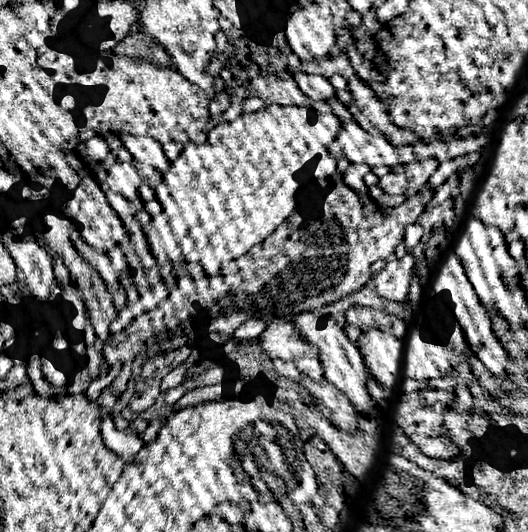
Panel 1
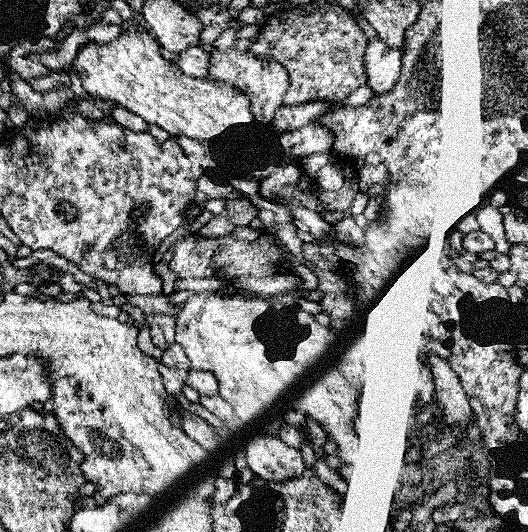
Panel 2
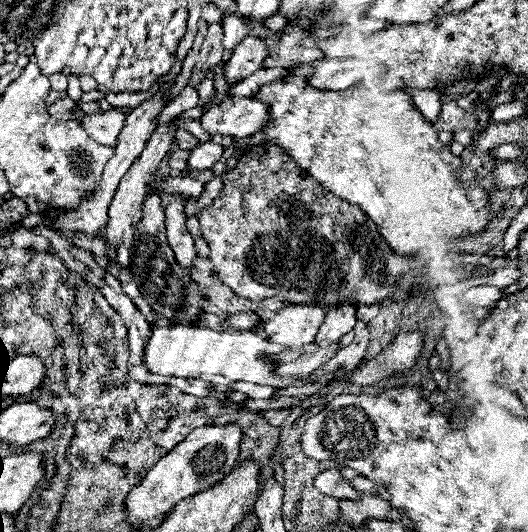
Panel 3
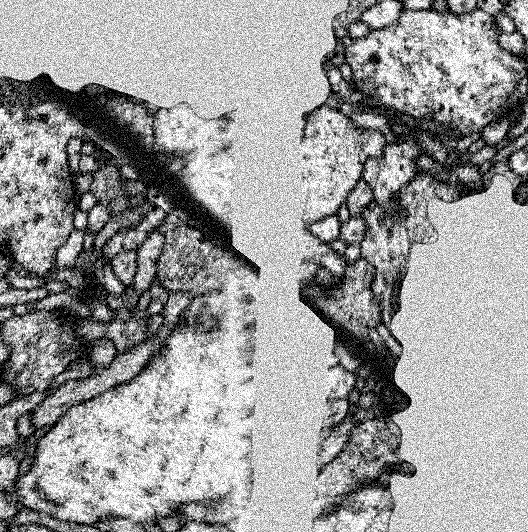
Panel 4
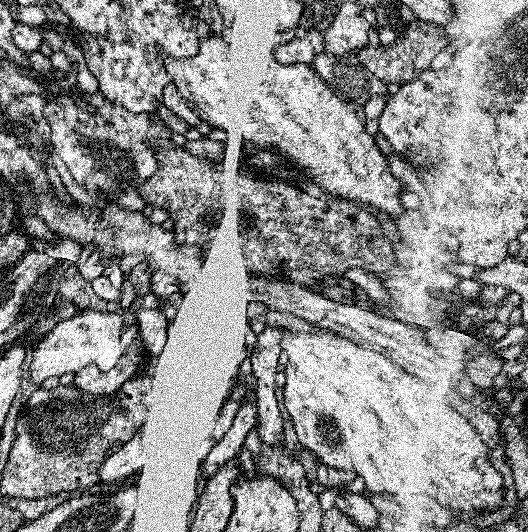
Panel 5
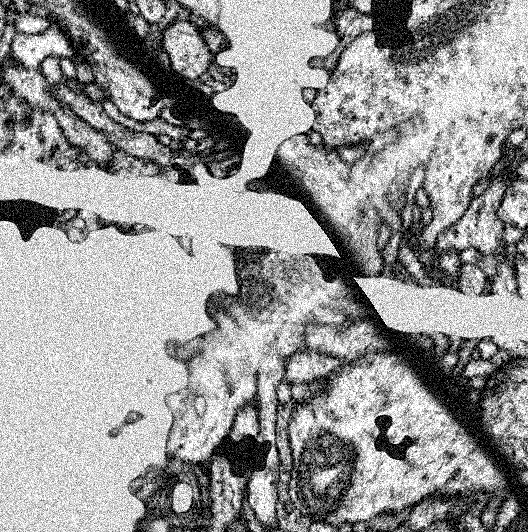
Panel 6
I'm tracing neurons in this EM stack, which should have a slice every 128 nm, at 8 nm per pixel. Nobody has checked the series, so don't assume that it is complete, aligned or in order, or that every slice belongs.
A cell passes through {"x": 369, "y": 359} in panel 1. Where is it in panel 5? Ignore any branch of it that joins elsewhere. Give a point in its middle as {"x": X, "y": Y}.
{"x": 80, "y": 340}

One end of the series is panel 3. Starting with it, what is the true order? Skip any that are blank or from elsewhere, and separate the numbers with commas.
3, 1, 6, 5, 4, 2

